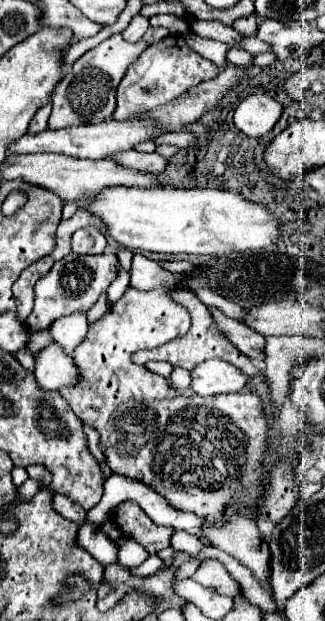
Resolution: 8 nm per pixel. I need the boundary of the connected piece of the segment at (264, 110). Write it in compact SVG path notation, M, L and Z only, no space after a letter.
M248 95L236 107L236 127L248 137L266 135L280 119L282 105L268 95Z

